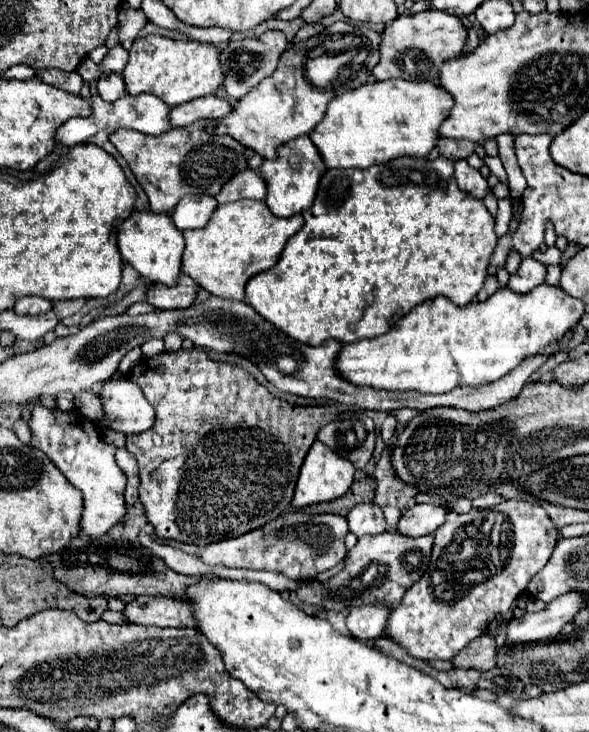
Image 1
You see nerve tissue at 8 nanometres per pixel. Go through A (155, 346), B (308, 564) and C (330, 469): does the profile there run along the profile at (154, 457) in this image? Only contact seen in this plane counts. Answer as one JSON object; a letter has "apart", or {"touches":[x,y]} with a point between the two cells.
{"A":{"touches":[153,355]},"B":{"touches":[247,531]},"C":{"touches":[299,471]}}

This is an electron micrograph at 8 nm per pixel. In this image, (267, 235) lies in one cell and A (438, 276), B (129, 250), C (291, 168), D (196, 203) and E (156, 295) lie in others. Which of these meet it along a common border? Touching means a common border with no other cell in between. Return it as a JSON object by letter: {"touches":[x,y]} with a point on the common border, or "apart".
{"A":{"touches":[278,256]},"B":{"touches":[183,251]},"C":{"touches":[277,215]},"D":{"touches":[205,225]},"E":{"touches":[191,278]}}

